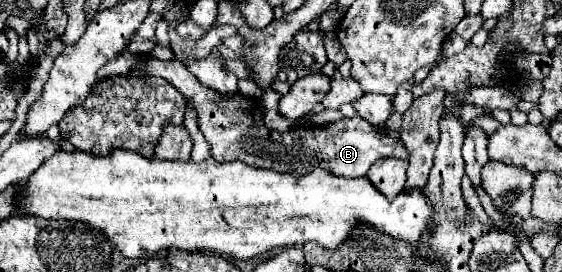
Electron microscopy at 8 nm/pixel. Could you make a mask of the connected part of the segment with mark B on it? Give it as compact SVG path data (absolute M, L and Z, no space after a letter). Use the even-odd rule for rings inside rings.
M173 58L169 62L163 60L147 60L137 64L133 70L143 70L147 76L161 76L169 84L173 84L187 100L193 102L199 116L199 128L211 146L211 156L217 162L233 162L241 160L255 168L269 168L275 172L287 172L293 176L305 176L317 168L329 170L337 176L347 178L361 178L367 174L371 164L379 158L401 158L409 160L409 152L401 140L391 138L389 134L381 132L379 128L371 126L367 120L343 118L329 126L299 126L291 128L289 132L271 132L263 126L263 114L257 100L247 96L235 96L231 102L221 102L215 92L205 92L187 66ZM255 142L259 142L255 146Z

